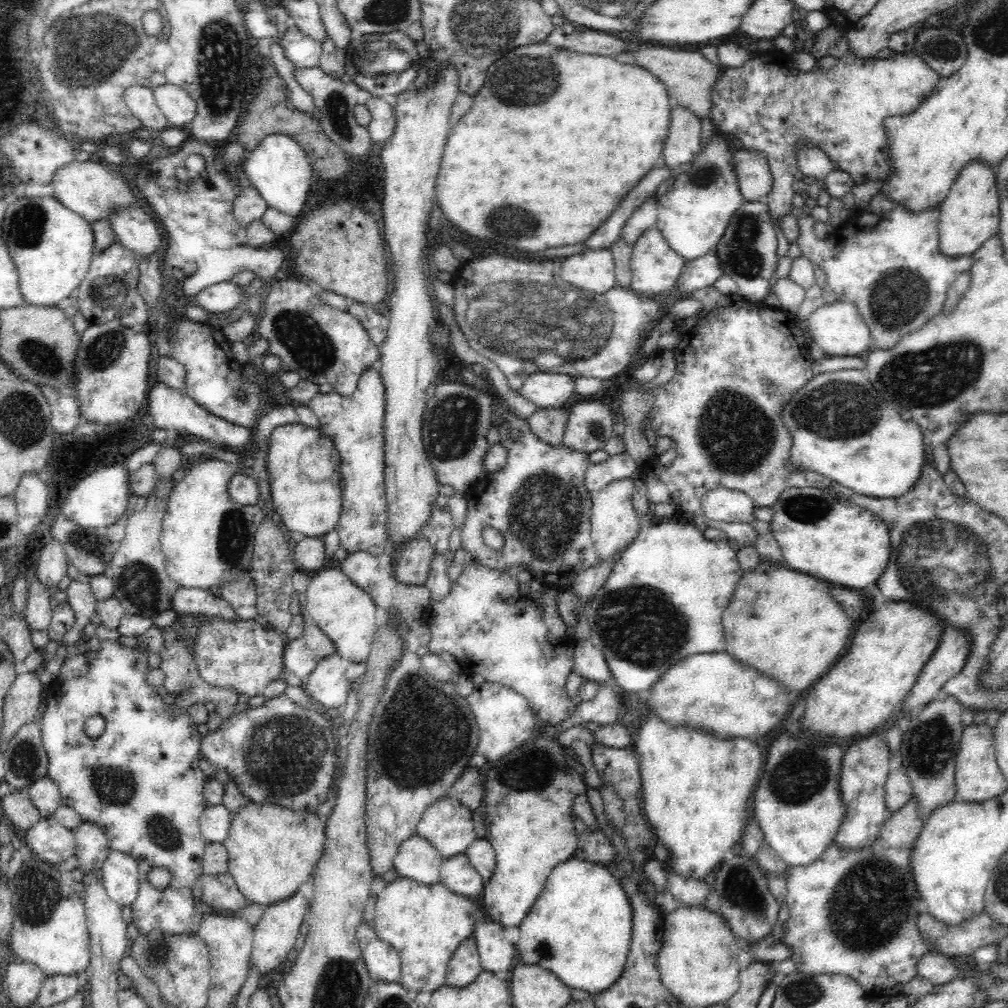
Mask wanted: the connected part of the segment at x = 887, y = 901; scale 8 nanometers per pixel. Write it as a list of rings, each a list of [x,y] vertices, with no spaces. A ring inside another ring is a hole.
[[[915,798],[888,815],[880,836],[864,850],[840,850],[830,846],[807,866],[788,867],[784,872],[788,918],[781,925],[781,941],[791,950],[790,960],[798,973],[809,975],[846,975],[864,989],[868,1000],[878,996],[903,996],[904,984],[917,974],[917,961],[926,953],[935,953],[922,941],[916,927],[920,894],[912,879],[911,853],[923,828],[923,818]]]

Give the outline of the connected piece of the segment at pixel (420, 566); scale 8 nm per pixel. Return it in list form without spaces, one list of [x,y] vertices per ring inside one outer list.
[[[416,533],[414,538],[398,546],[390,546],[383,557],[390,563],[390,571],[397,581],[424,585],[434,552],[434,547]]]

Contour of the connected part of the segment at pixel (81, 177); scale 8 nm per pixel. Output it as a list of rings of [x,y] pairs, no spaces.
[[[72,160],[72,162],[56,168],[52,174],[51,185],[54,187],[52,197],[89,223],[100,220],[100,218],[107,218],[114,208],[126,208],[130,204],[139,206],[134,190],[124,182],[124,178],[120,174],[112,173],[104,166],[94,163],[94,160]]]

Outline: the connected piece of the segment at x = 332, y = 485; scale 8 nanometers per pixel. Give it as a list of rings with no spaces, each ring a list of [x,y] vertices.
[[[293,423],[274,428],[266,443],[264,477],[272,498],[268,507],[280,514],[288,530],[322,538],[336,526],[342,510],[341,458],[332,439],[319,428]]]

